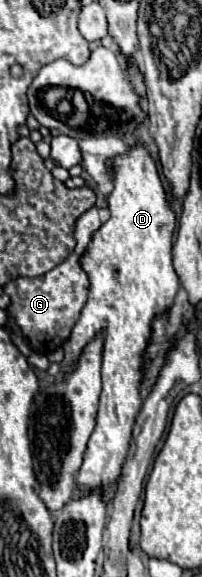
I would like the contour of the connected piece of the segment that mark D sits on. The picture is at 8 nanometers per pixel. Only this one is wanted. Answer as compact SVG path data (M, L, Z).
M135 145L125 155L119 155L115 165L115 189L109 195L111 219L93 235L93 243L81 257L83 269L89 275L89 301L83 307L81 319L73 327L69 341L63 345L63 371L69 371L83 345L95 337L95 331L107 331L97 425L89 439L85 461L77 473L77 491L81 495L99 485L115 489L115 481L127 457L135 415L143 403L141 359L145 345L149 343L151 319L173 305L179 289L179 279L171 263L175 215L169 209L155 161L145 147Z

